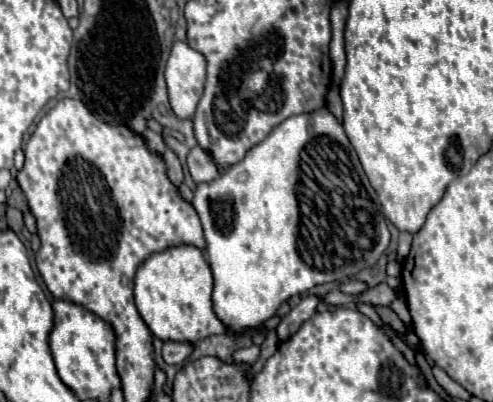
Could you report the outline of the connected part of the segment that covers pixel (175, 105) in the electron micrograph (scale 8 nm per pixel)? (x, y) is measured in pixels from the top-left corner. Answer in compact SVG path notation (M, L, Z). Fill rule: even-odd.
M176 42L166 64L166 82L172 110L178 118L192 118L204 92L206 60L204 54L188 46L188 42Z

